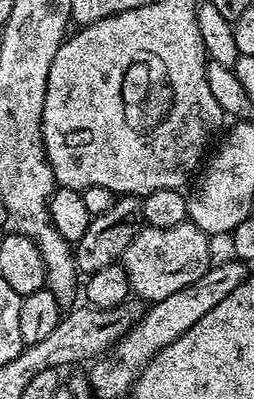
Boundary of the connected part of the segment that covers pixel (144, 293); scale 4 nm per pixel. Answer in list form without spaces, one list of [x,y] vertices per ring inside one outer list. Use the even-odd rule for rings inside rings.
[[[189,222],[167,228],[143,226],[136,238],[132,238],[132,246],[124,250],[120,261],[128,274],[131,293],[143,302],[153,302],[168,298],[168,294],[176,294],[176,290],[184,290],[184,286],[196,282],[196,278],[211,266],[209,240],[204,230]]]

